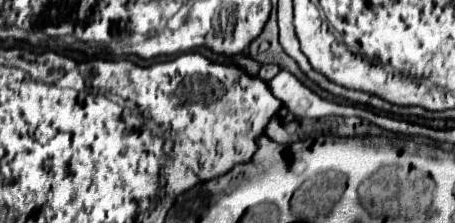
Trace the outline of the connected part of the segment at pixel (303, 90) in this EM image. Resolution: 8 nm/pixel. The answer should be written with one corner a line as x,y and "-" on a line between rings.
280,71
272,81
270,89
274,97
278,97
294,115
298,117
326,117
326,115
356,115
360,111
362,119
368,119
372,123
378,123
382,127
382,117
374,117
374,113
368,113
364,109
348,107
348,105
336,105
320,99
314,91
310,91
304,83
300,83
292,73

